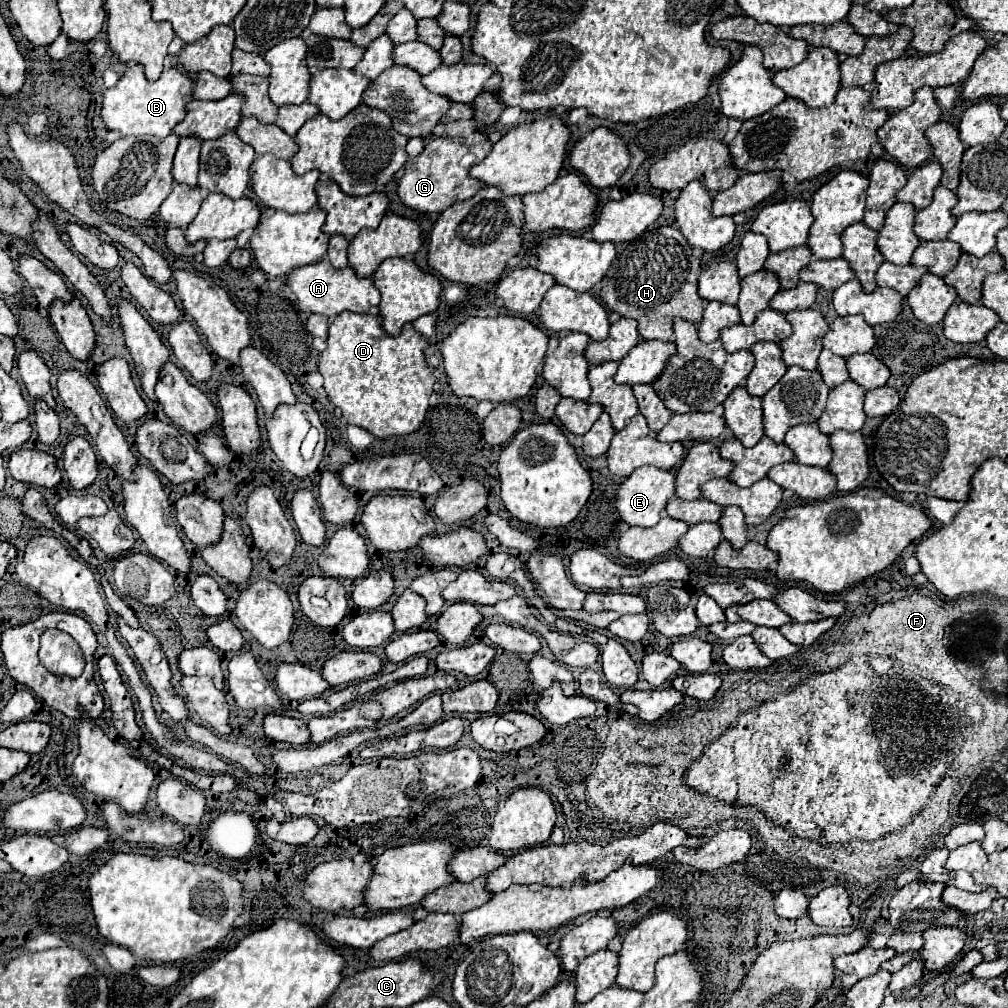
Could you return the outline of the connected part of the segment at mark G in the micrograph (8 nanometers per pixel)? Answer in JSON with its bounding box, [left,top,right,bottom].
[397,132,491,214]

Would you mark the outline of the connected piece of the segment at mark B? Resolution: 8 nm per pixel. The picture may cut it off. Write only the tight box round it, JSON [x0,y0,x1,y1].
[101,66,191,138]

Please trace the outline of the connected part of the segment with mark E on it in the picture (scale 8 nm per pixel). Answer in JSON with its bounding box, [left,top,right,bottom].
[615,466,675,528]

